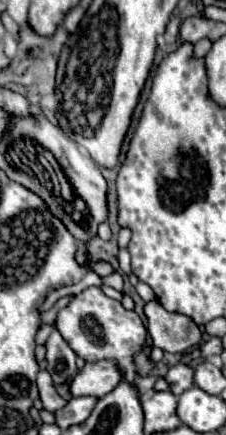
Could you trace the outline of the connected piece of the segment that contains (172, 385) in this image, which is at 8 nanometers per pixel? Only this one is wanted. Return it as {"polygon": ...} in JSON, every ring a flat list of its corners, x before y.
{"polygon":[[179,363,175,367,169,369,169,373,165,375,165,381,169,383,169,389,175,393,175,395,181,395,183,391,187,391,189,387,193,387,193,369]]}

